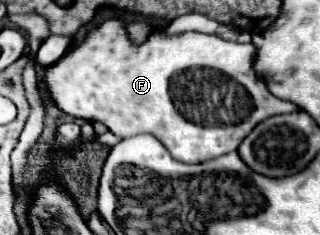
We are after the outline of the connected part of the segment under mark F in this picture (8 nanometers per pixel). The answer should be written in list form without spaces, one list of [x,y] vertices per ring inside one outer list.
[[[107,19],[99,29],[93,29],[71,53],[49,65],[45,69],[43,81],[63,113],[75,119],[101,121],[121,139],[139,133],[151,133],[163,141],[173,159],[183,163],[203,163],[235,151],[257,123],[273,115],[299,111],[295,103],[283,101],[267,89],[265,79],[253,69],[255,59],[257,47],[253,43],[233,43],[205,33],[167,37],[163,31],[155,31],[143,45],[133,47],[127,39],[123,23],[119,19]]]

